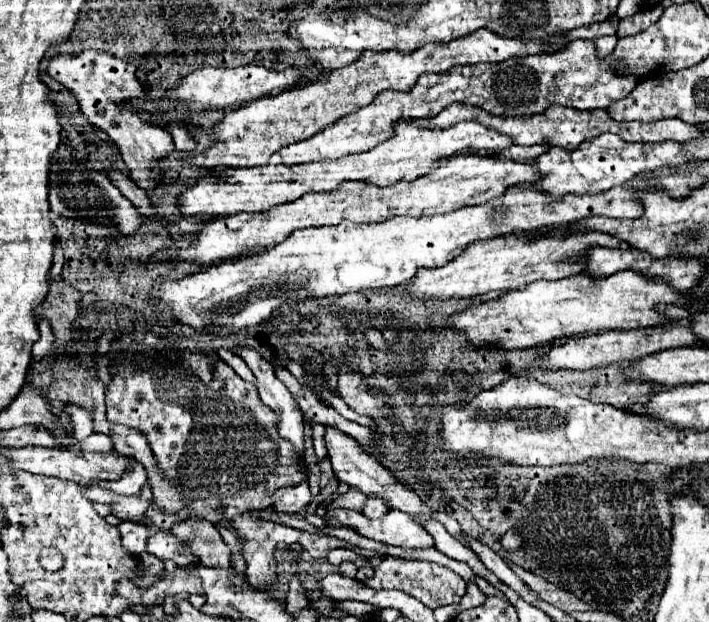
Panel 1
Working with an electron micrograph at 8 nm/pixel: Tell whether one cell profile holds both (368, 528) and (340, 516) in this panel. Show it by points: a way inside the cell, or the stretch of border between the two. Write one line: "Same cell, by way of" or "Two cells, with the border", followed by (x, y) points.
Same cell, by way of (349, 522)

